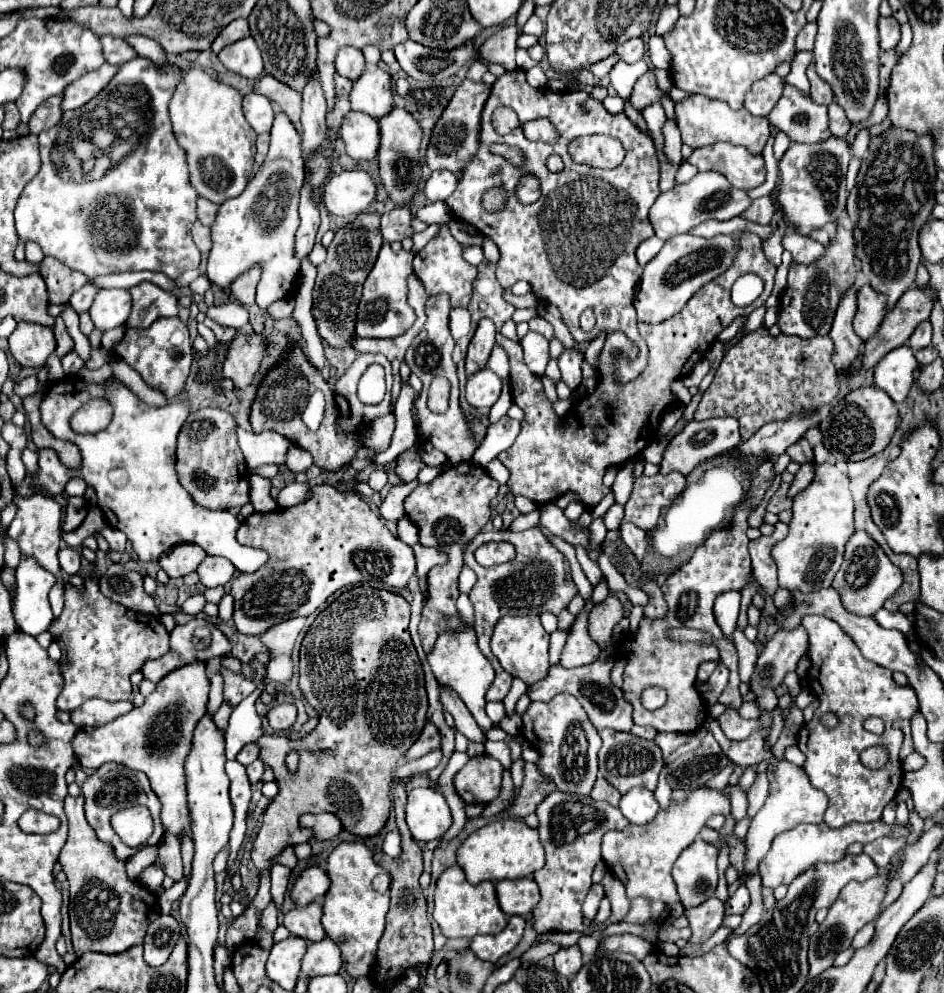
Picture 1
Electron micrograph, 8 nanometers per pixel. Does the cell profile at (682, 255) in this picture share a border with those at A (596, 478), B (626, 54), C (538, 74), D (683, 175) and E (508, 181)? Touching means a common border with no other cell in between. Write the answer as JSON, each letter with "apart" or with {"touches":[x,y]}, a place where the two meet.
{"A":{"touches":[693,295]},"B":"apart","C":"apart","D":"apart","E":{"touches":[635,296]}}

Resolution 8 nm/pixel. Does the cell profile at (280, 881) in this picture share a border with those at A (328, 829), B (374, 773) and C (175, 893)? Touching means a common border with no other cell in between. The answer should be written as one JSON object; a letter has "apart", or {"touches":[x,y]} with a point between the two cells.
{"A":"apart","B":{"touches":[270,883]},"C":"apart"}

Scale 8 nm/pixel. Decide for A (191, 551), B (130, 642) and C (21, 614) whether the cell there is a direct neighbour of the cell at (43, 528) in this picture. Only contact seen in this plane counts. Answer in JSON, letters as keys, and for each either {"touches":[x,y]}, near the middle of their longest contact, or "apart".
{"A":"apart","B":{"touches":[62,606]},"C":{"touches":[48,571]}}

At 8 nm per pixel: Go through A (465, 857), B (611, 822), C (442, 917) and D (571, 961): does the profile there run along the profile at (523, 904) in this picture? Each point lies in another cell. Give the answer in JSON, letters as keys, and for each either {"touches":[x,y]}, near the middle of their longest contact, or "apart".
{"A":{"touches":[513,879]},"B":{"touches":[539,892]},"C":{"touches":[498,902]},"D":"apart"}

